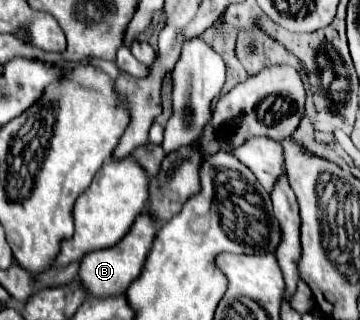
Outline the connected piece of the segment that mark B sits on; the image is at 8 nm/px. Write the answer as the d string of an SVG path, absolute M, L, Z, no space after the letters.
M142 211L142 215L136 217L134 225L130 227L130 231L124 235L122 241L118 241L114 247L88 253L82 259L78 273L78 279L82 281L84 289L94 297L124 293L130 287L130 281L134 281L142 271L142 265L150 253L150 245L154 243L156 231L158 231L158 219L150 211Z

